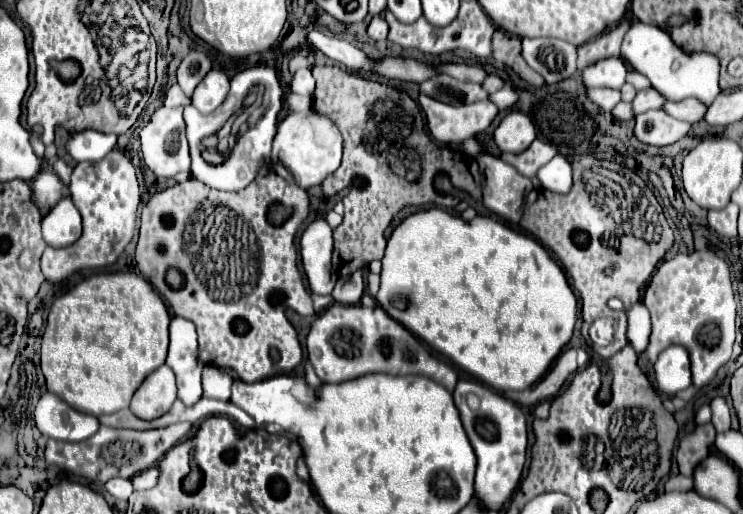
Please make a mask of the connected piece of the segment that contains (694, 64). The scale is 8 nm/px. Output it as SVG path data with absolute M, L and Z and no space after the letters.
M638 20L632 22L632 26L626 32L624 42L622 42L622 58L632 68L646 74L650 78L652 86L656 90L660 90L660 94L664 94L668 100L700 98L700 102L710 106L712 100L720 92L720 88L718 88L718 70L720 70L718 58L714 54L706 54L706 52L694 52L694 54L682 52L670 40L670 36L658 26L644 24Z

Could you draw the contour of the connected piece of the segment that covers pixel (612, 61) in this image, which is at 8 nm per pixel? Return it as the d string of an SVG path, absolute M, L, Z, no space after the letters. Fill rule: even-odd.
M604 58L582 70L586 88L622 88L626 82L626 64L620 58Z

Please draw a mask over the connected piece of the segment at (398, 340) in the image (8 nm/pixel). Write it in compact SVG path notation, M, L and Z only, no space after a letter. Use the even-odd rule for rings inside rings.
M332 304L324 314L316 316L310 326L306 338L308 360L312 362L318 378L322 382L344 382L372 372L386 372L386 374L422 374L430 376L440 382L446 390L454 390L458 382L458 374L446 362L434 358L424 344L410 334L400 322L390 318L380 306L366 308L366 306L344 306ZM386 354L402 354L402 356L386 356Z

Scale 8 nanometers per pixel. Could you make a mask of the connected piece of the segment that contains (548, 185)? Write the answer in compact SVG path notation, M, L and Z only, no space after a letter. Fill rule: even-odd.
M556 154L550 164L540 168L538 178L540 178L544 190L568 192L570 186L572 186L572 168L570 168L570 162L562 154Z

